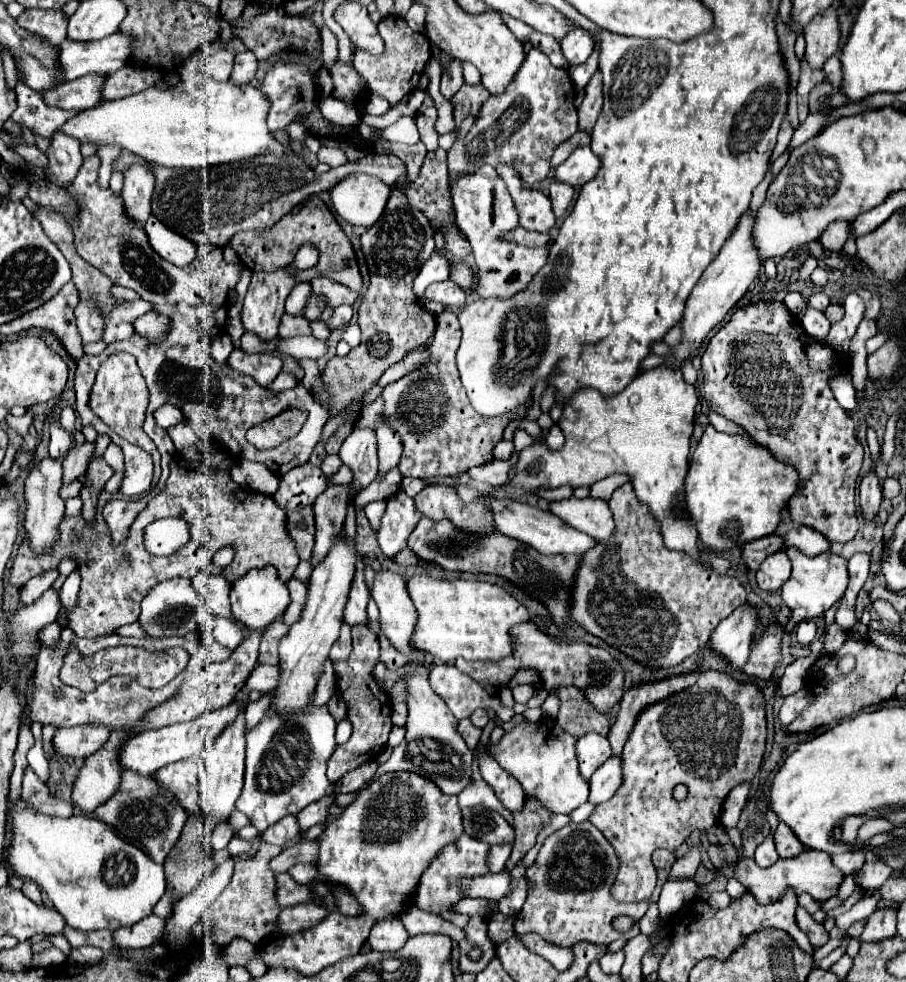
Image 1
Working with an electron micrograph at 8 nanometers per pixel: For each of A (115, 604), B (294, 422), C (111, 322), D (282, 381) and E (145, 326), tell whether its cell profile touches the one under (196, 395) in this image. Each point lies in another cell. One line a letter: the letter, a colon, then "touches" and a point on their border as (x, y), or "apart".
A: touches (129, 527)
B: touches (273, 417)
C: touches (120, 340)
D: touches (283, 391)
E: touches (165, 331)

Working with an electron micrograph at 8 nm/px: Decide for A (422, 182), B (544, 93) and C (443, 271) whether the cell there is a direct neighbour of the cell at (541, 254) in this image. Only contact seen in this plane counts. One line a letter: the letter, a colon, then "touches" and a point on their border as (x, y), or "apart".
A: touches (456, 224)
B: touches (477, 169)
C: apart

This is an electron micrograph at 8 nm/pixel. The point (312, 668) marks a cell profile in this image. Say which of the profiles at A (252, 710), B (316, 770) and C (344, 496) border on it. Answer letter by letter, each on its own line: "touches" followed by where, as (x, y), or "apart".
A: touches (271, 701)
B: touches (302, 710)
C: touches (329, 549)

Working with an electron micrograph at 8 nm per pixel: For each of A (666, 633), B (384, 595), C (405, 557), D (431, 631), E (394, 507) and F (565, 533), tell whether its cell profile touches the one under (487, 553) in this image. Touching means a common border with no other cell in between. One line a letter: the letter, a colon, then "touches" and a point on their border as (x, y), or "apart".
A: touches (573, 589)
B: apart
C: touches (414, 552)
D: touches (461, 575)
E: touches (412, 530)
F: touches (533, 547)

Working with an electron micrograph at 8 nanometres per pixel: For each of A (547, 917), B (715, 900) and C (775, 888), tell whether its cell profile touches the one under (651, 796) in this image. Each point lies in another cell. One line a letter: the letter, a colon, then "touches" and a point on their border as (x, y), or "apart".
A: touches (619, 866)
B: apart
C: apart

